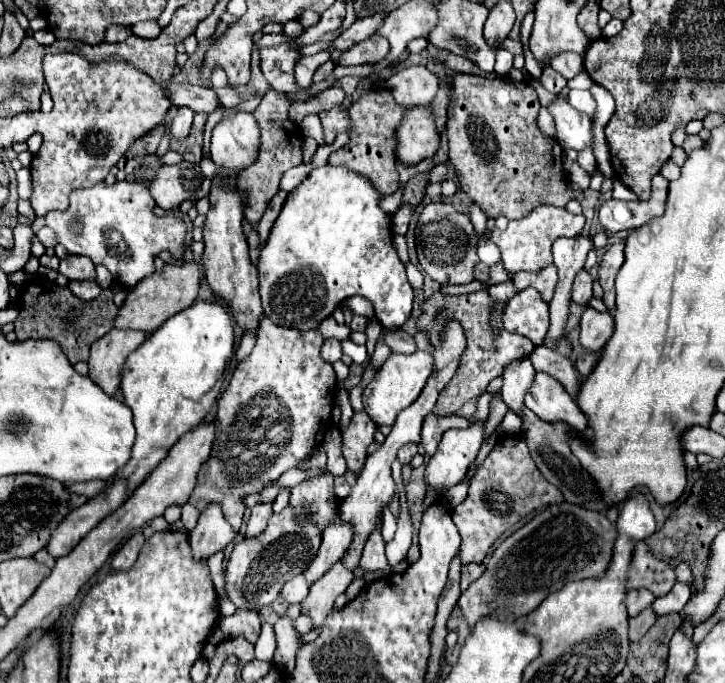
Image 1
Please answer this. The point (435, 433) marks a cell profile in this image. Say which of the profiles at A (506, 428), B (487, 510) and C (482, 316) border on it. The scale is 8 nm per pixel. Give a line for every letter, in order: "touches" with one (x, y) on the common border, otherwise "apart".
A: apart
B: apart
C: touches (443, 415)

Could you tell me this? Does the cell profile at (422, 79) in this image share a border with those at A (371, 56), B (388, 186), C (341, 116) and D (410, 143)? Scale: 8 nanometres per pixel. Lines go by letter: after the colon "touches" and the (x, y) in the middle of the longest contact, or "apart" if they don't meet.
A: apart
B: touches (393, 96)
C: apart
D: touches (419, 104)

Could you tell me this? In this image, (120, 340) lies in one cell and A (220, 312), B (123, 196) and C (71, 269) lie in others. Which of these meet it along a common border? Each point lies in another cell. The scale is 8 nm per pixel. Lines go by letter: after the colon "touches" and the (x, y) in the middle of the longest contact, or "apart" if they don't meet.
A: touches (127, 361)
B: apart
C: apart

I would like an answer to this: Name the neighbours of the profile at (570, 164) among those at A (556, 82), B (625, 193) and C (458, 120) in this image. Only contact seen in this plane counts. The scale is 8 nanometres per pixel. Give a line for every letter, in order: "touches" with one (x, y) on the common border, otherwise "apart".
A: apart
B: apart
C: touches (563, 167)

